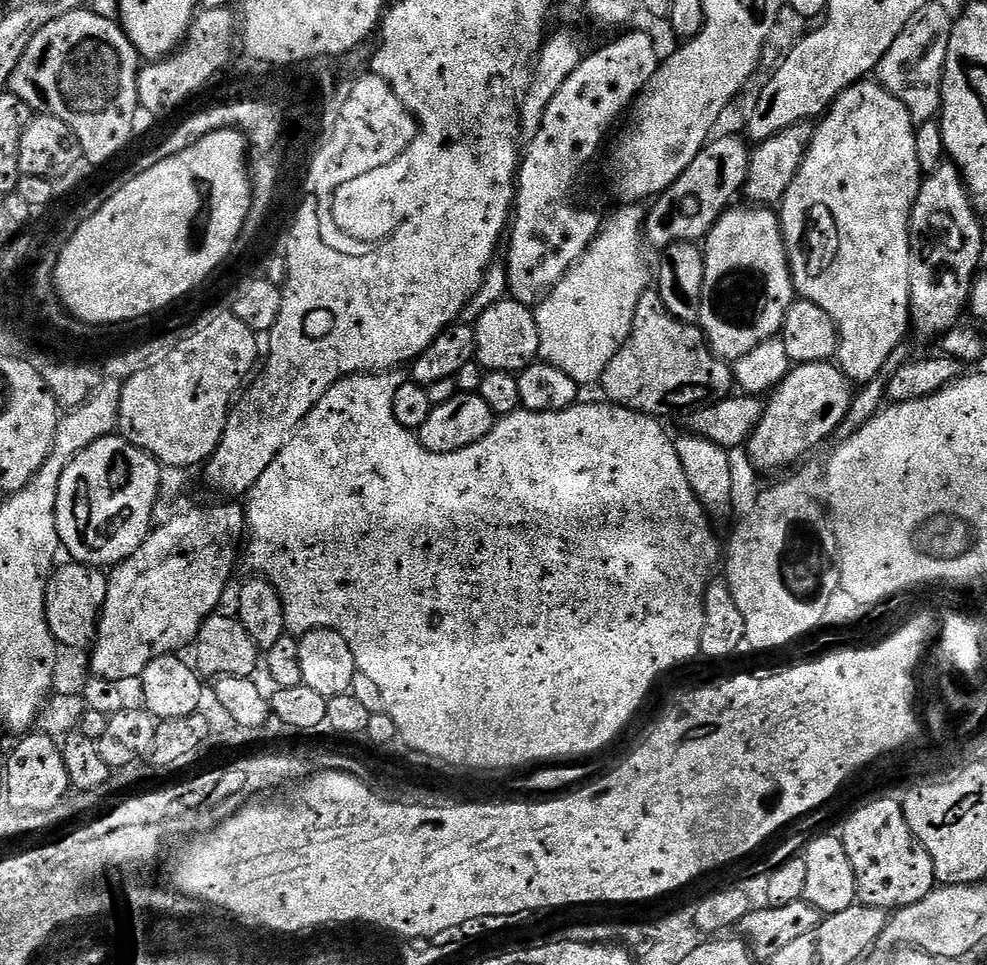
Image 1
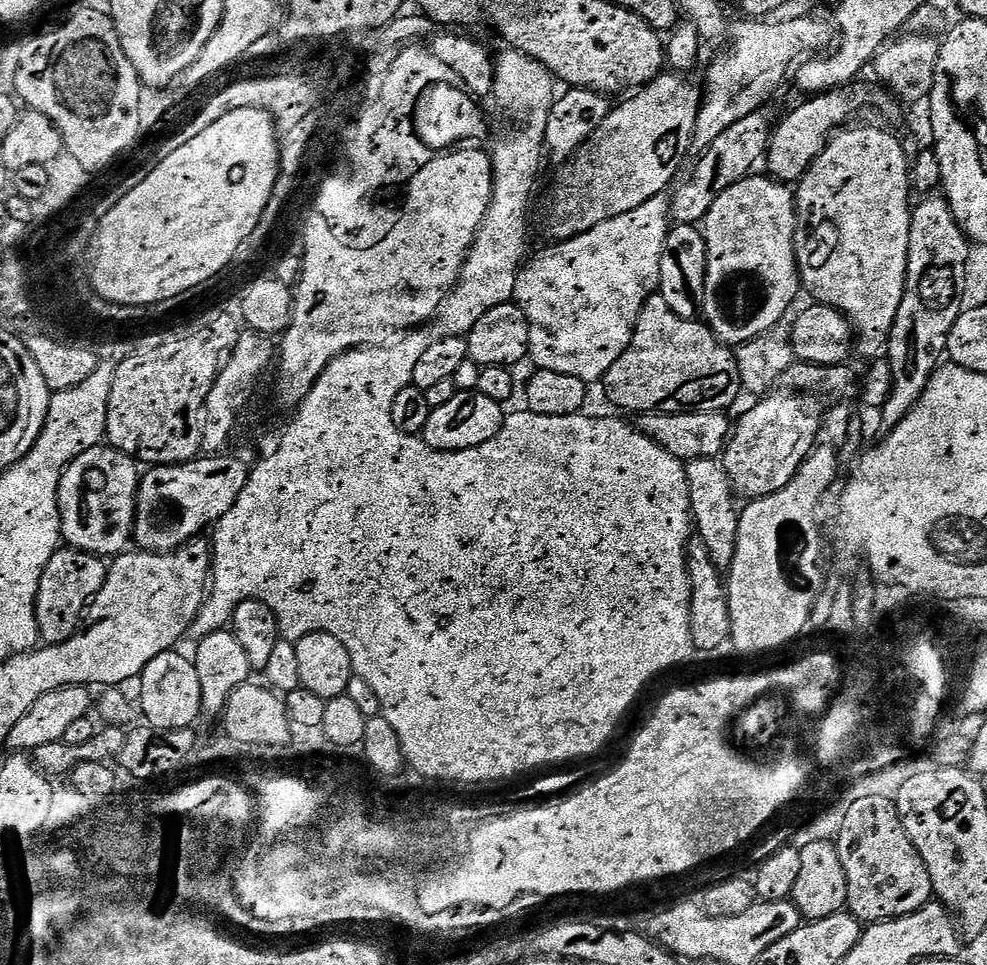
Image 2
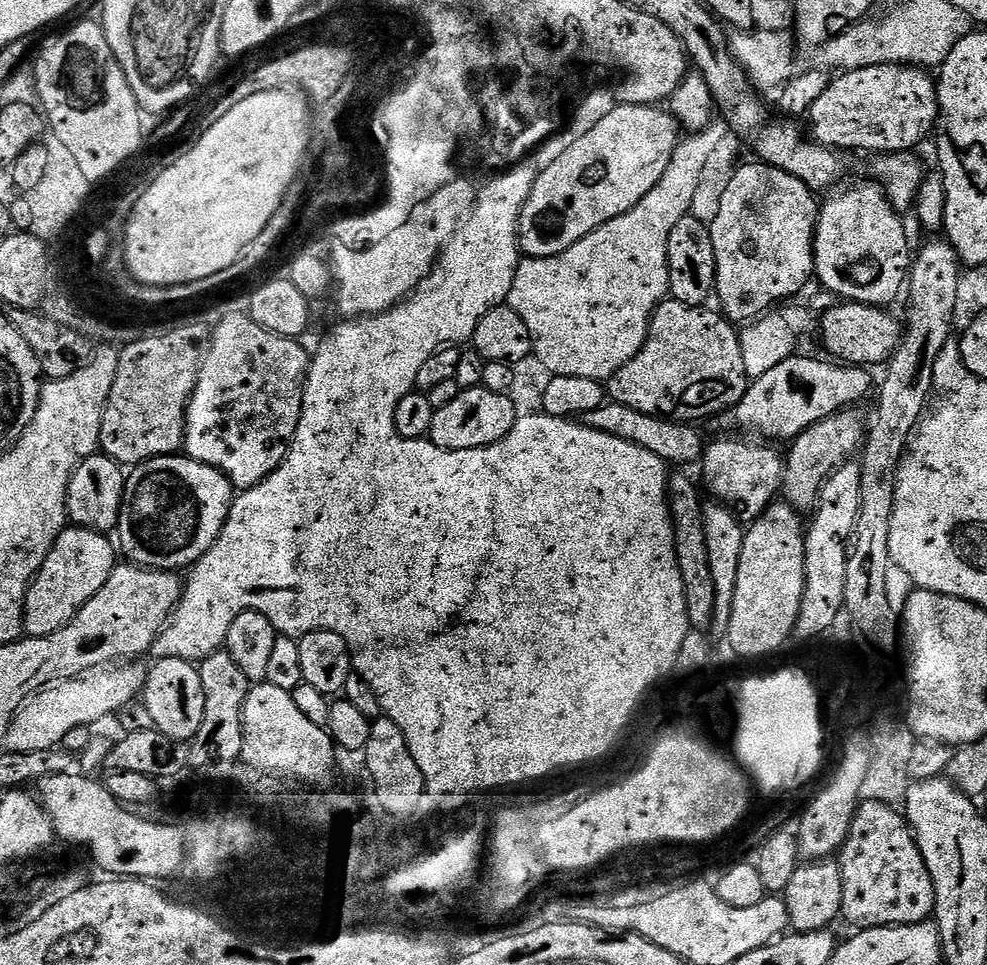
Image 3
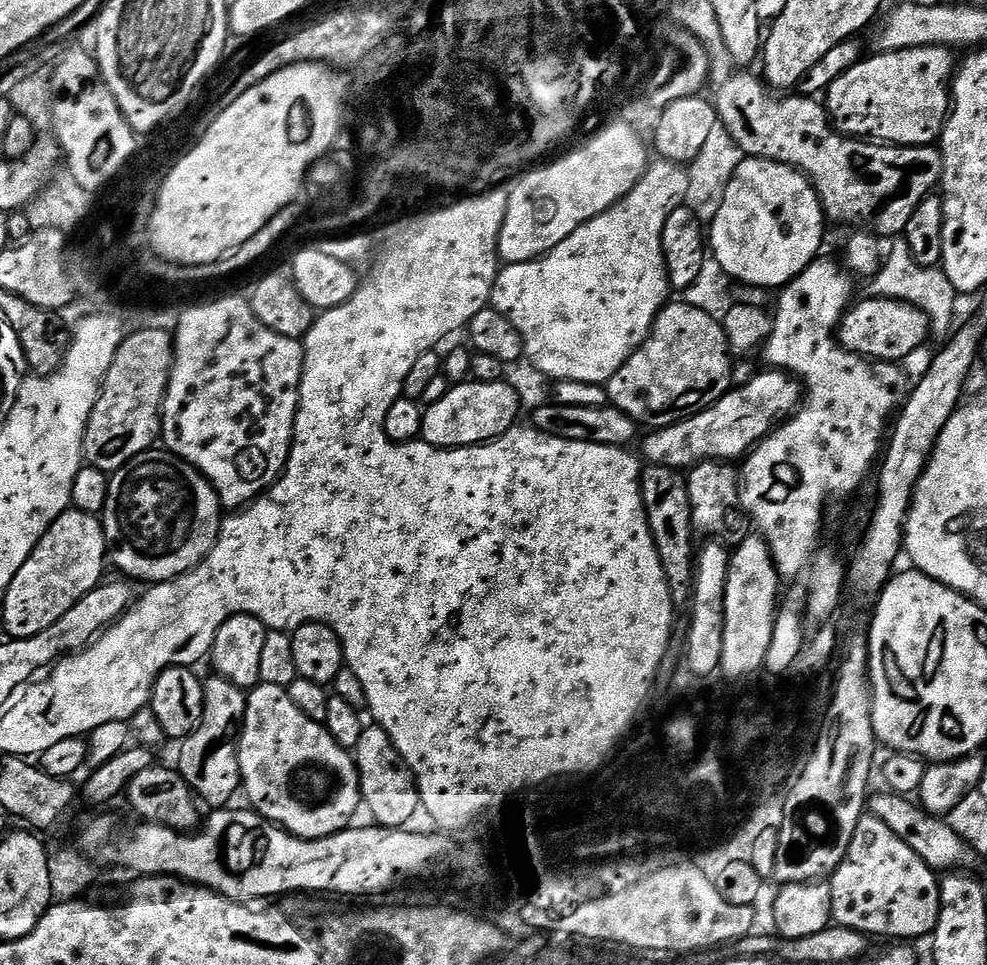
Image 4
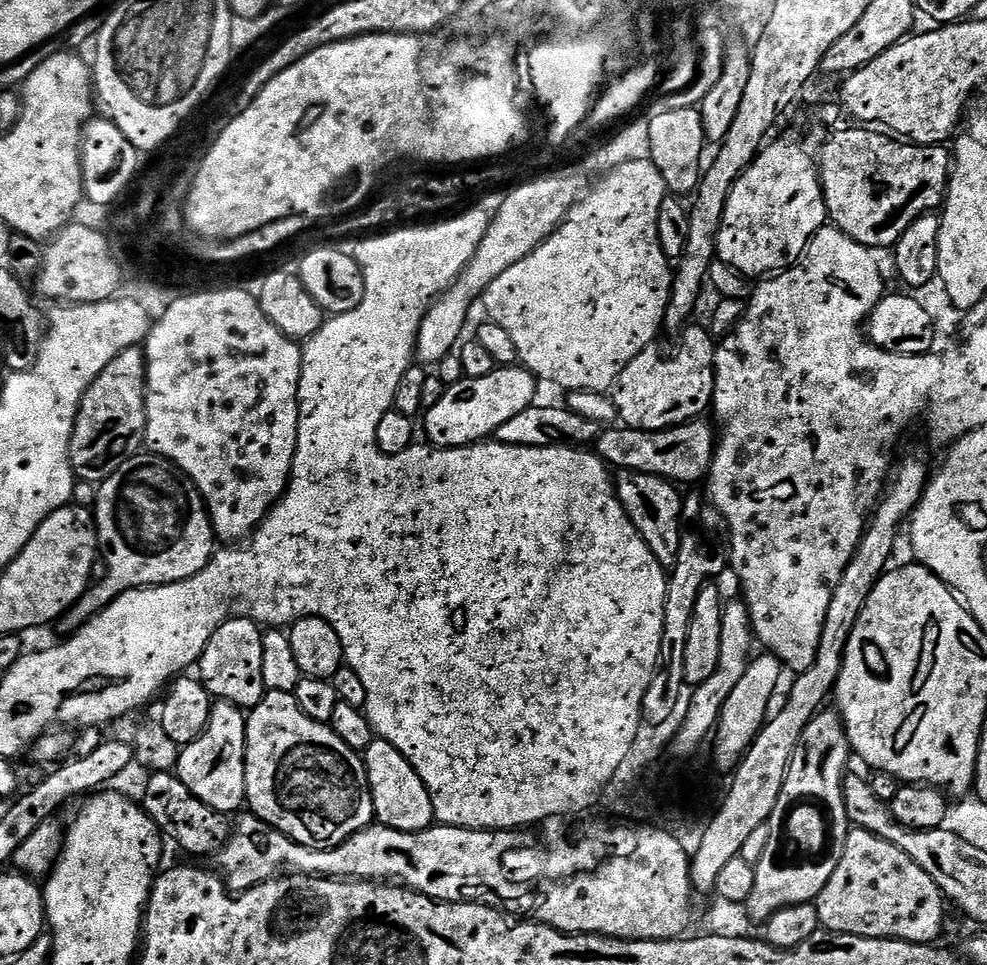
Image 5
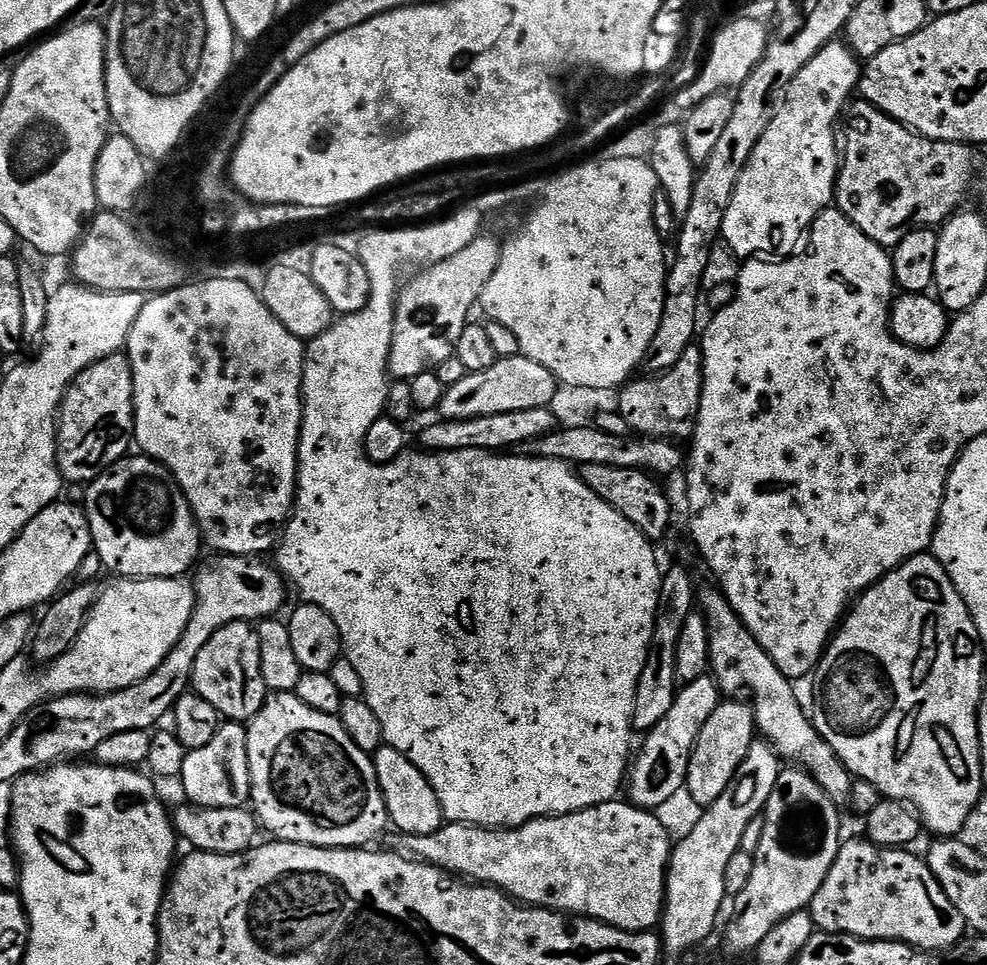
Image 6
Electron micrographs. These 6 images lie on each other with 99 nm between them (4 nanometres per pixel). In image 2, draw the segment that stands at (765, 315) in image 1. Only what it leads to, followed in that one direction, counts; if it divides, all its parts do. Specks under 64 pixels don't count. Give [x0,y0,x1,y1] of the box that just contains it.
[702,174,802,346]

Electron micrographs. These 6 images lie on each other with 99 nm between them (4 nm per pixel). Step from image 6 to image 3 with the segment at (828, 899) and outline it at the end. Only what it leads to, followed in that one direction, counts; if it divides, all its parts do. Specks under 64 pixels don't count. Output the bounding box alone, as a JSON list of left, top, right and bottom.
[838,799,935,929]

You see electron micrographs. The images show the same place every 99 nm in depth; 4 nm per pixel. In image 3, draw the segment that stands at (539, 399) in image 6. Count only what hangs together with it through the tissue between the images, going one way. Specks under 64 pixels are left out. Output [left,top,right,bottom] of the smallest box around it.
[428,386,516,452]

